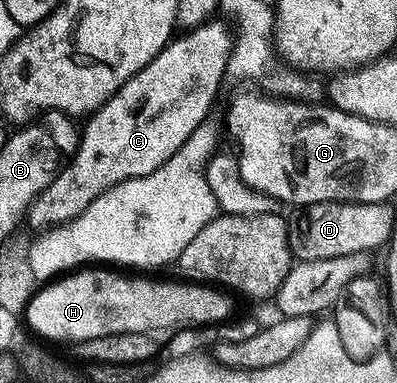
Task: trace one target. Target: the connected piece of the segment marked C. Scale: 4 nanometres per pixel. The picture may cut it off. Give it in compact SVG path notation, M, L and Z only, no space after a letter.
M205 20L184 35L173 37L118 92L87 119L80 147L68 167L61 169L30 207L31 217L48 224L71 222L102 192L127 178L141 178L166 164L170 156L209 117L212 101L226 81L234 34L224 22Z

